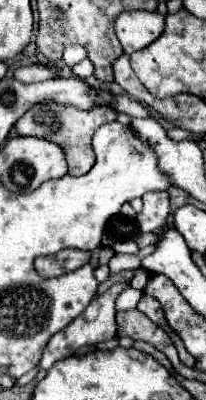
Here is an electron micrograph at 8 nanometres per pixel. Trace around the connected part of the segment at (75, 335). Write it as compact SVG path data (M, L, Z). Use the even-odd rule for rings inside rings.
M126 281L114 283L104 295L94 297L92 303L84 309L84 313L78 315L66 329L62 329L62 331L58 331L56 335L52 335L52 339L48 341L48 345L46 345L46 349L44 349L44 355L42 355L40 363L38 363L38 369L48 371L56 361L74 355L76 349L80 349L80 347L84 347L84 345L96 345L96 343L100 343L100 341L108 341L108 339L116 337L116 331L118 331L118 329L116 329L116 309L114 309L114 301L116 301L116 297L118 297L124 289L128 289L128 287L130 287L130 283L126 283Z

